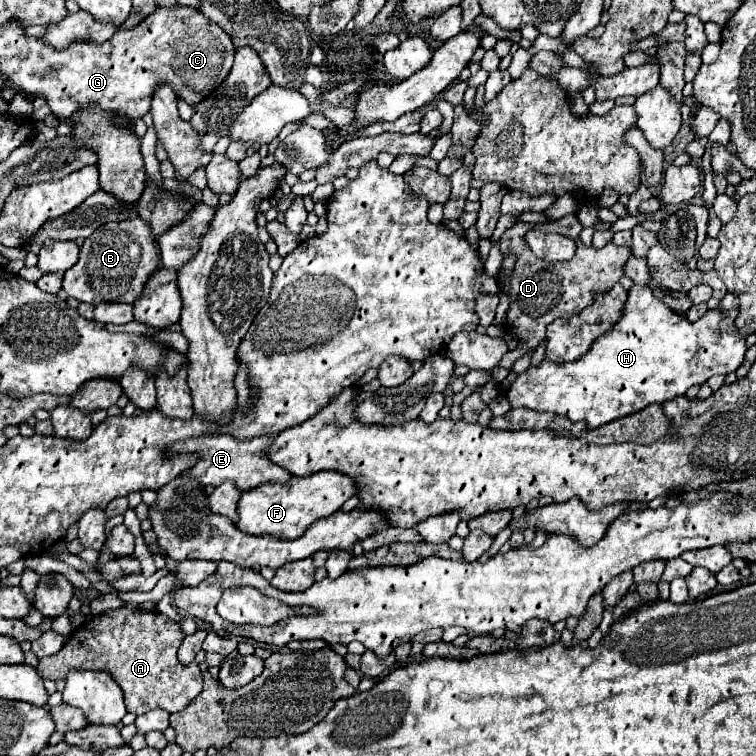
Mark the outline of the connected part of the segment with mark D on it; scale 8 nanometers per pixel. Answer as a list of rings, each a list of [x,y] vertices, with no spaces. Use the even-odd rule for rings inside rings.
[[[570,214],[566,218],[560,220],[550,220],[543,224],[530,224],[518,220],[510,229],[506,230],[500,238],[500,252],[506,258],[508,254],[516,256],[516,264],[512,268],[512,274],[506,274],[506,270],[500,266],[498,272],[498,282],[500,286],[508,288],[508,300],[510,300],[510,308],[506,314],[506,322],[504,328],[508,332],[512,332],[518,340],[518,348],[508,352],[502,360],[500,366],[502,368],[512,368],[512,364],[524,356],[526,350],[536,348],[540,344],[540,340],[546,338],[546,326],[550,322],[554,322],[556,318],[568,318],[578,314],[584,306],[592,304],[592,298],[596,292],[604,292],[608,288],[612,288],[620,276],[624,274],[624,262],[628,260],[630,250],[624,246],[616,246],[616,244],[606,244],[604,248],[586,248],[578,234],[582,232],[582,224],[578,220],[576,214]],[[538,228],[544,232],[558,232],[570,238],[576,238],[578,242],[578,250],[576,256],[572,260],[566,262],[544,262],[540,258],[536,258],[532,254],[532,250],[528,250],[524,235],[531,229]],[[508,278],[508,282],[504,282]]]

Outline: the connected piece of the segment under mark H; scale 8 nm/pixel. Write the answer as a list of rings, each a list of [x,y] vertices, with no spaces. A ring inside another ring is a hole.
[[[634,284],[628,292],[628,302],[620,320],[612,330],[598,336],[586,354],[582,354],[574,362],[554,362],[544,356],[538,368],[530,366],[526,372],[516,376],[516,380],[506,390],[506,398],[512,408],[522,406],[536,412],[554,412],[566,416],[572,422],[586,422],[590,430],[598,428],[616,418],[634,414],[652,402],[662,404],[674,396],[686,394],[690,386],[700,386],[714,374],[734,372],[742,364],[748,350],[744,336],[736,334],[734,318],[736,296],[730,292],[720,300],[718,308],[708,310],[700,320],[692,324],[684,314],[676,314],[660,298],[656,298],[650,286]]]

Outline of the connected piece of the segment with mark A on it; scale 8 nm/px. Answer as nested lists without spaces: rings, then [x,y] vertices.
[[[106,610],[104,614],[78,626],[58,654],[42,658],[38,672],[40,676],[52,680],[66,678],[70,670],[108,672],[122,688],[128,712],[138,716],[154,708],[178,712],[202,690],[202,672],[198,664],[182,666],[176,658],[182,640],[184,632],[180,630],[180,624],[172,622],[164,614],[158,614],[156,610]]]

